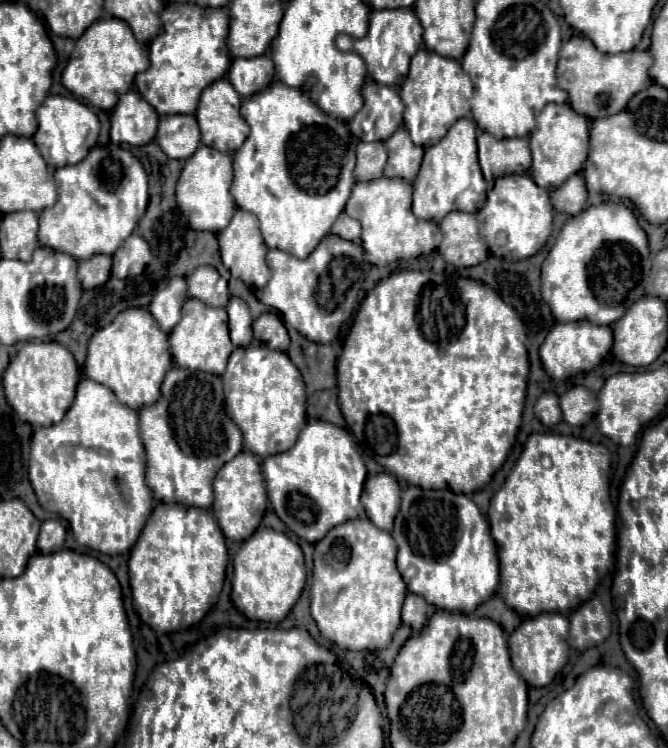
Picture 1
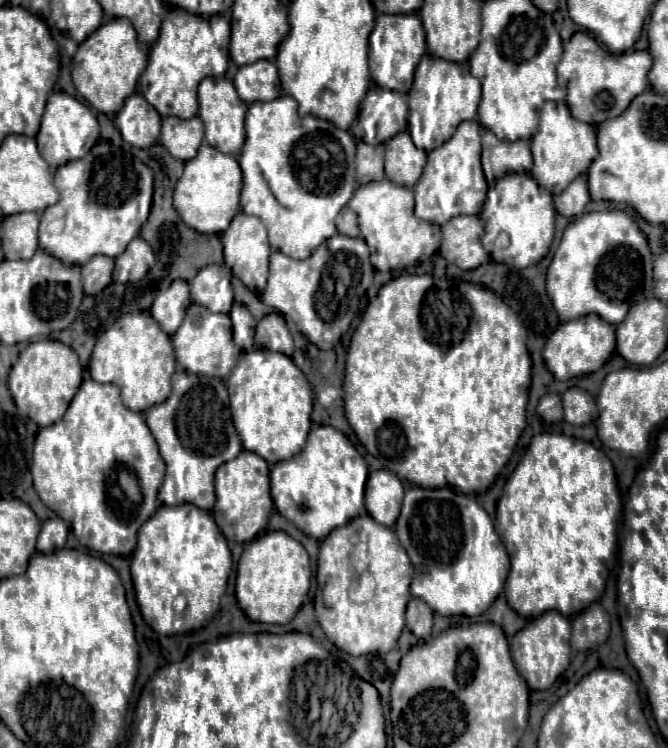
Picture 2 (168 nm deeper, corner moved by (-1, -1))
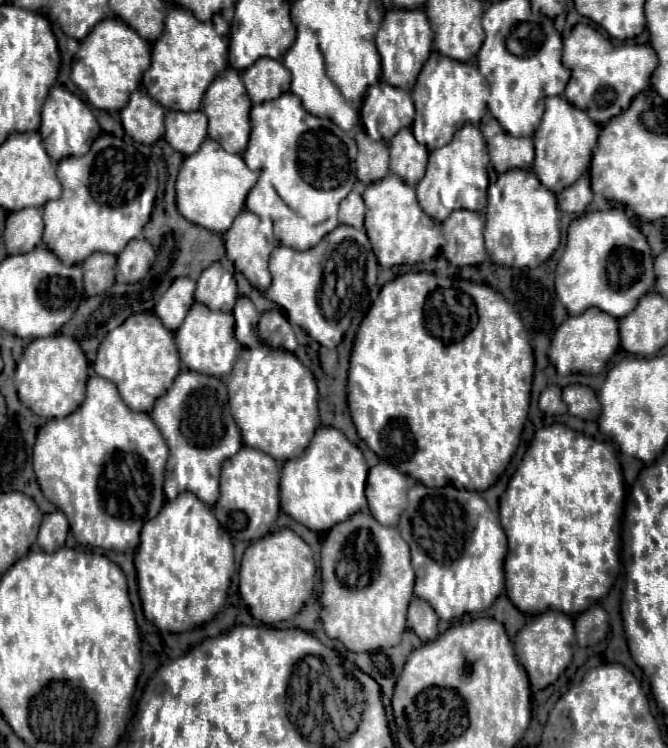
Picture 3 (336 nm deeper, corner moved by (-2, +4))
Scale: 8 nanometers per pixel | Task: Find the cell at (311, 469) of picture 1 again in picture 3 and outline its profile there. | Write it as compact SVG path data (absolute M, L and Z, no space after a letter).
M318 427L308 449L300 457L282 465L280 507L310 531L324 533L366 505L368 471L362 451L350 443L340 429Z

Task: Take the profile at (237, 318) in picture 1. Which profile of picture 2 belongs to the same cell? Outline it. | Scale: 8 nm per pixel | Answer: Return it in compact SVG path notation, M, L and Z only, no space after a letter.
M233 304L229 316L233 320L233 340L235 340L235 344L241 350L251 350L257 320L251 316L247 306L243 306L243 304Z

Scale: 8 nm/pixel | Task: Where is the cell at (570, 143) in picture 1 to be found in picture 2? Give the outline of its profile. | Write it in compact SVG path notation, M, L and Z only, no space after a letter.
M545 102L541 110L539 130L531 140L531 152L531 176L539 182L539 186L551 190L553 194L561 194L577 176L585 174L589 170L589 164L597 158L599 152L595 144L595 128L573 118L565 102Z

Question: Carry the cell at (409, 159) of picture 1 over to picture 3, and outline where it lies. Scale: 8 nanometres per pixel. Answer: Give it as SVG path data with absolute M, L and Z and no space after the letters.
M412 129L398 131L390 141L390 173L414 187L424 177L426 163L428 149L414 139Z

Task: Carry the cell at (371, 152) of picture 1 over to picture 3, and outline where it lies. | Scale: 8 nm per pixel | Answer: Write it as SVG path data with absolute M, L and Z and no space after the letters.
M364 131L356 135L358 157L356 157L356 175L358 181L368 185L388 175L388 145L384 141L370 139Z

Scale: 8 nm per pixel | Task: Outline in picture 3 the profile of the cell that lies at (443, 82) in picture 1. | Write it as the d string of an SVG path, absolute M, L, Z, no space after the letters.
M430 55L430 59L418 75L412 99L416 107L416 117L412 123L414 137L430 151L444 147L464 123L478 125L482 115L486 113L484 77L478 73L476 65L454 61L444 55Z

